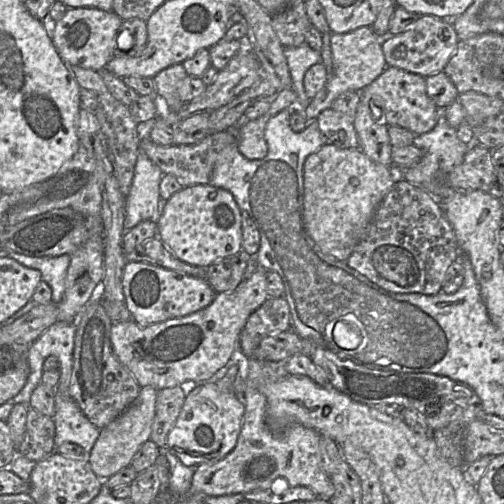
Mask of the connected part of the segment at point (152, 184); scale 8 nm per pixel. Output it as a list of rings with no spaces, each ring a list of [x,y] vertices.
[[[138,152],[130,190],[125,197],[125,231],[141,221],[158,222],[159,185],[164,175],[145,153]]]

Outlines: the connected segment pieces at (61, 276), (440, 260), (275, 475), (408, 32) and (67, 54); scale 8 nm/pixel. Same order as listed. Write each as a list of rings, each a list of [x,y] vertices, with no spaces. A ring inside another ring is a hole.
[[[15,252],[8,253],[9,258],[14,259],[21,265],[38,270],[42,280],[46,282],[52,290],[52,302],[59,304],[65,292],[65,280],[70,255],[60,255],[54,257],[29,257]]]
[[[397,179],[377,208],[365,237],[356,245],[346,264],[387,291],[435,295],[442,291],[446,272],[458,255],[459,247],[453,228],[445,217],[440,202],[420,187]]]
[[[256,357],[249,358],[247,362],[248,372],[243,392],[245,414],[242,427],[234,449],[221,460],[211,463],[203,463],[195,468],[192,478],[191,490],[195,493],[204,493],[208,496],[223,496],[231,494],[245,494],[257,489],[272,487],[276,479],[284,479],[290,487],[302,486],[313,490],[318,498],[329,500],[335,488],[331,480],[321,468],[321,456],[319,451],[320,434],[303,425],[292,425],[282,434],[273,434],[265,423],[267,401],[264,395],[266,383],[275,382],[288,375],[284,363],[260,360]]]
[[[421,15],[404,32],[384,37],[382,39],[382,51],[387,66],[396,67],[427,78],[444,70],[455,52],[458,42],[459,39],[452,19]]]
[[[71,8],[55,24],[52,42],[61,59],[70,66],[100,71],[114,57],[114,39],[123,20],[115,13],[97,8]]]

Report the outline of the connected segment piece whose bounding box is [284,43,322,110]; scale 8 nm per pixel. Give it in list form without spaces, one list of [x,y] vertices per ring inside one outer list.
[[[304,43],[299,47],[285,47],[284,55],[292,78],[292,88],[297,95],[296,108],[303,110],[310,101],[304,89],[304,76],[310,67],[321,63],[321,52]]]

